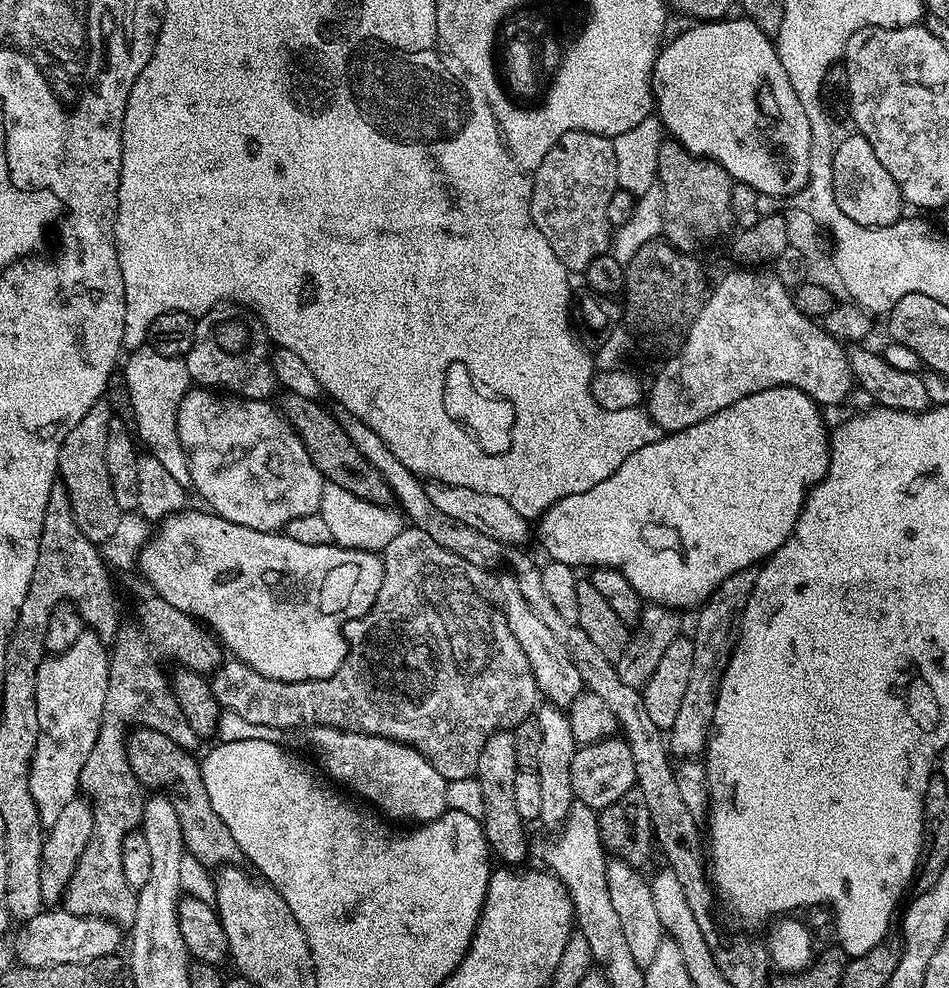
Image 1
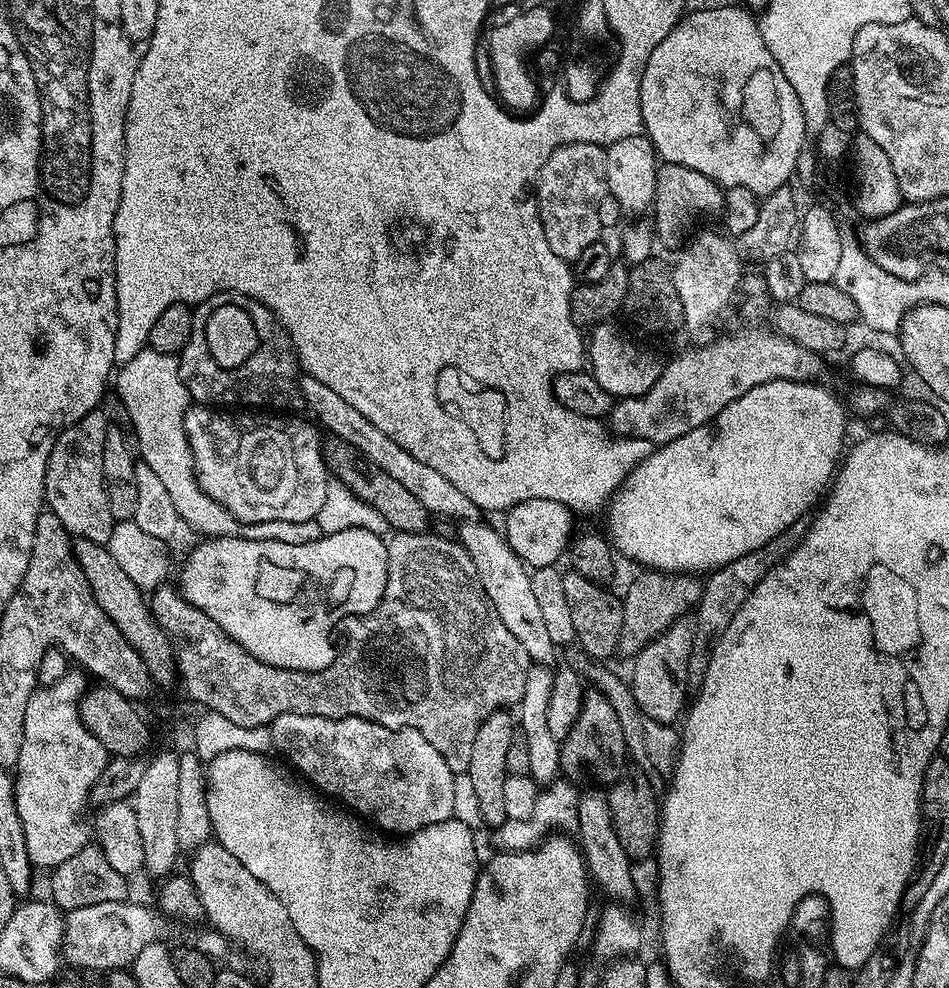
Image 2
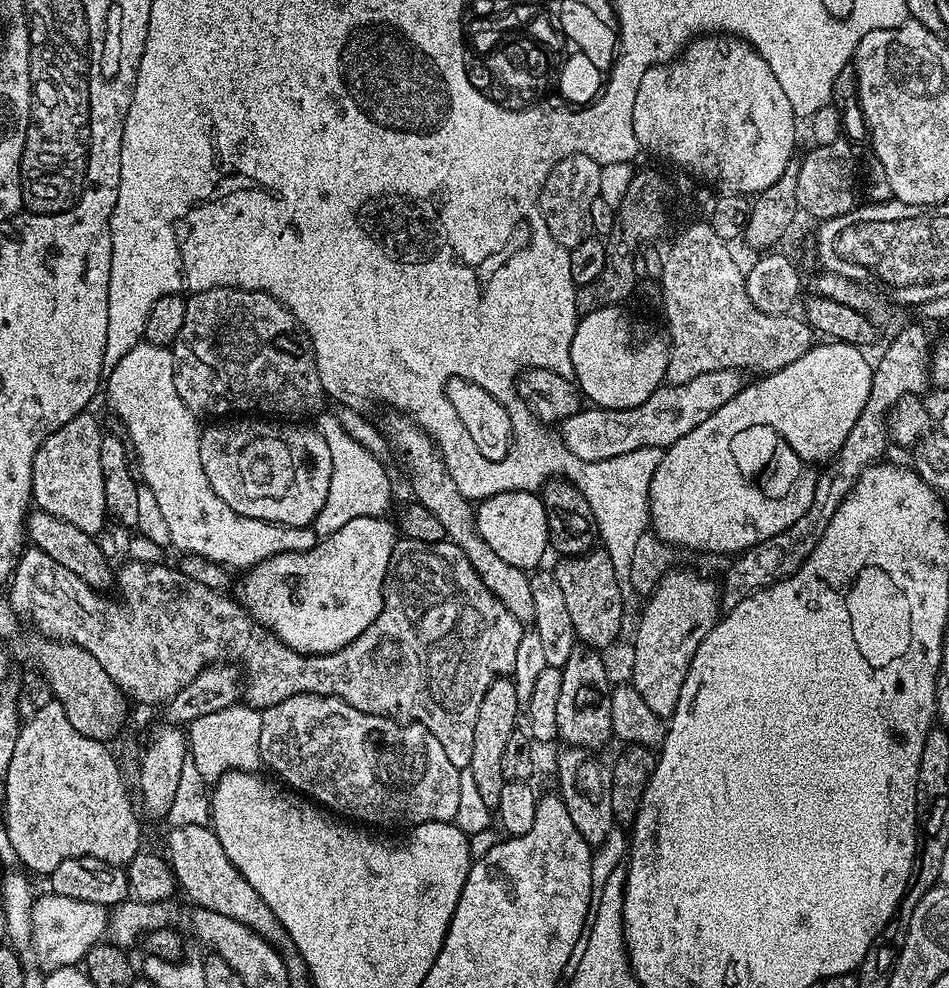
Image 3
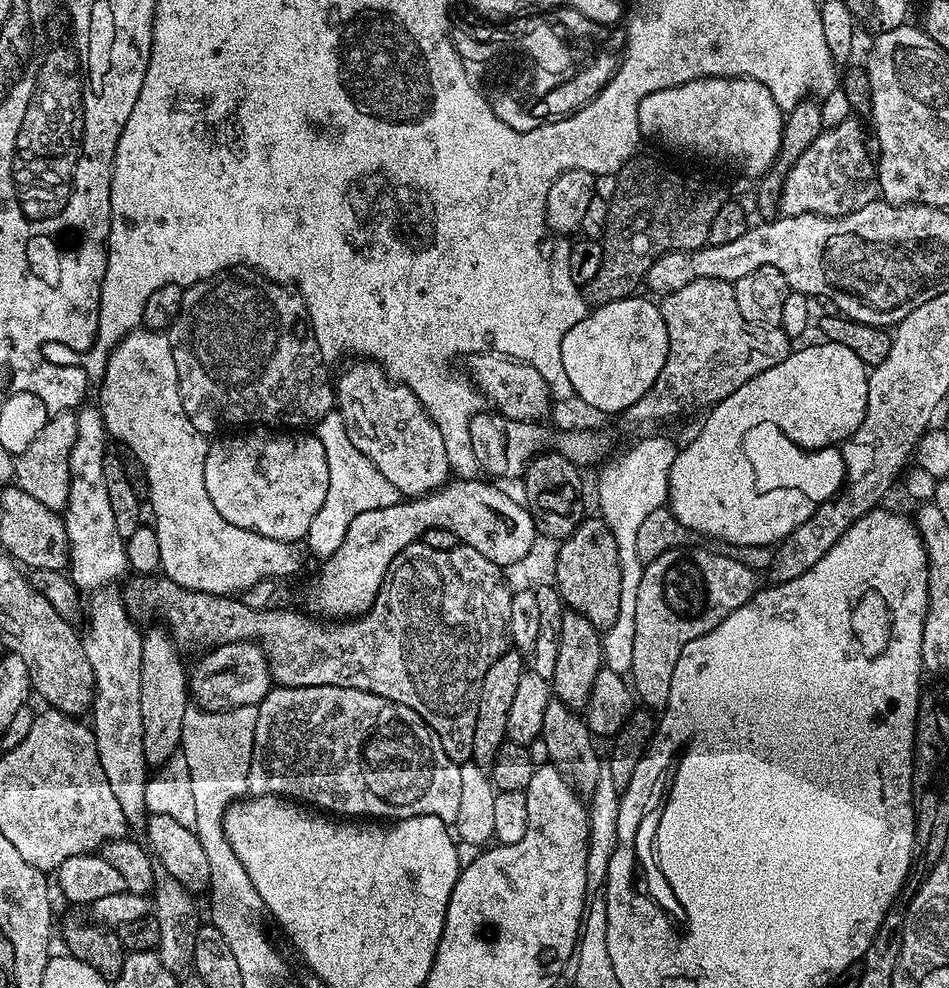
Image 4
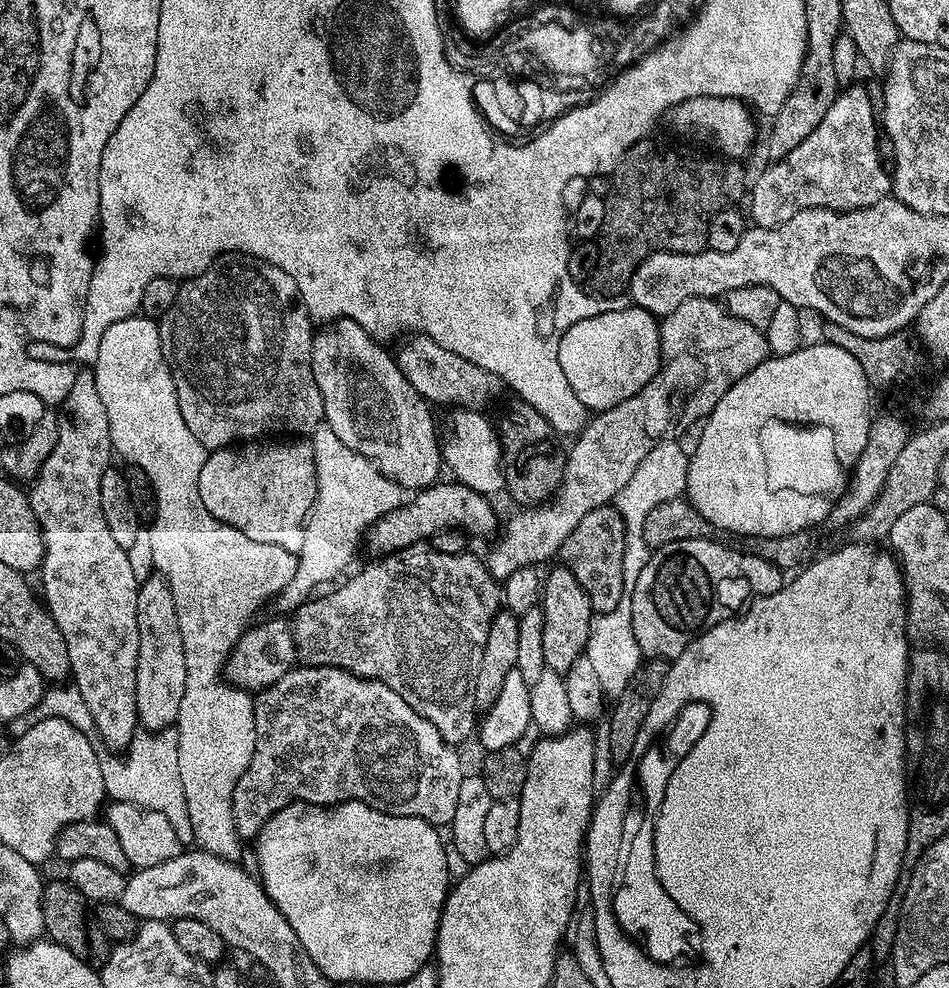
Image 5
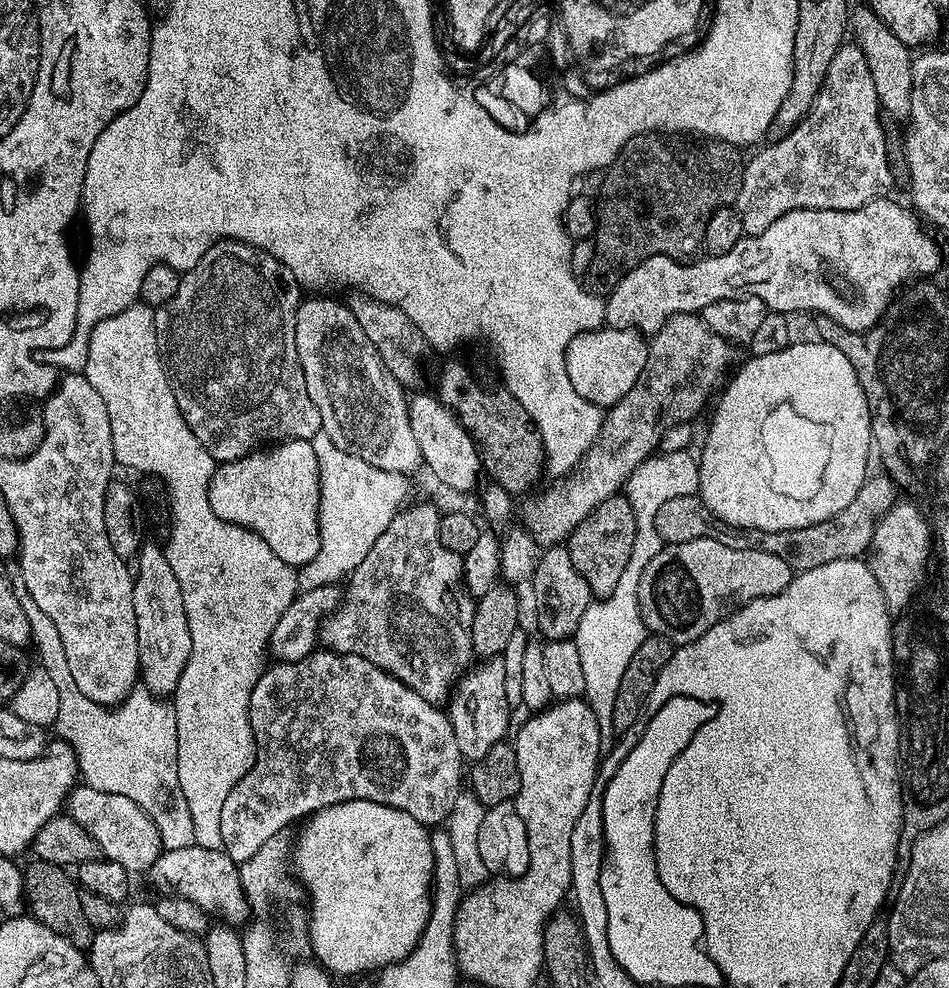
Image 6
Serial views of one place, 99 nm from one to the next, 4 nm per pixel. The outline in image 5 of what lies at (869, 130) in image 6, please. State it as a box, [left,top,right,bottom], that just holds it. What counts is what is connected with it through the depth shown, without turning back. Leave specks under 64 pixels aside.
[746,87,892,228]

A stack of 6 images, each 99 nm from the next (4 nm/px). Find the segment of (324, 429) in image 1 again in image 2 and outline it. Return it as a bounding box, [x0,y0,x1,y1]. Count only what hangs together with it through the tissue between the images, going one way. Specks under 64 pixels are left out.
[322,438,430,534]

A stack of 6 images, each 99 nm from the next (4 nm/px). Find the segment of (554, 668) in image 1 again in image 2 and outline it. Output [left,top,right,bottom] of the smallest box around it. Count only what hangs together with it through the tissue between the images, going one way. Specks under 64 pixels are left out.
[458,519,558,665]

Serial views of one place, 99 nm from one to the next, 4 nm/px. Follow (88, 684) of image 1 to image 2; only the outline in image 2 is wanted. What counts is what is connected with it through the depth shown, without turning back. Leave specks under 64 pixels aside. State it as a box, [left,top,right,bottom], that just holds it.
[16,672,110,868]

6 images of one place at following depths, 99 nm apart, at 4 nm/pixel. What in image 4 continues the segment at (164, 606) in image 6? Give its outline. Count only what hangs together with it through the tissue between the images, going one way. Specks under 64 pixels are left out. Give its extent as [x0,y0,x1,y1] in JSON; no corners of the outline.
[140,628,190,768]

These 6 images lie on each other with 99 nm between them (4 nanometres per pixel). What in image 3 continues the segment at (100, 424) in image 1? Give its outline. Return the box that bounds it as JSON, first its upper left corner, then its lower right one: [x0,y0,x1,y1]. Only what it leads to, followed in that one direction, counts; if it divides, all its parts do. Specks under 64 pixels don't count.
[32,410,109,537]

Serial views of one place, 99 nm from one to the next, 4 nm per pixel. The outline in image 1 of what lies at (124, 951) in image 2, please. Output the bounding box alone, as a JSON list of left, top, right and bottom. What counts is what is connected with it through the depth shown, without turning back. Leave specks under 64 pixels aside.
[14,910,121,968]

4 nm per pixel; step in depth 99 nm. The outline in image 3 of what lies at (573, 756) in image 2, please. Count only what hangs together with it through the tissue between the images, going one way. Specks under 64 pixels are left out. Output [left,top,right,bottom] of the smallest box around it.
[556,646,613,750]

